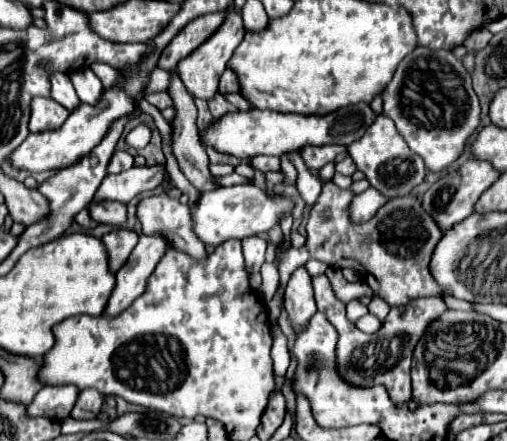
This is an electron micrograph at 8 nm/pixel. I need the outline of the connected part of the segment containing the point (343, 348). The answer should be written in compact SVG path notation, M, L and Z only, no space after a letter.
M325 276L313 278L315 302L319 312L327 316L327 320L339 328L339 344L335 356L335 368L343 382L351 386L385 386L391 402L395 406L403 406L411 400L411 358L413 348L419 342L419 336L425 332L431 320L445 312L443 298L415 298L405 306L393 306L387 314L383 328L377 334L361 332L346 316L346 305L333 296L333 288Z

